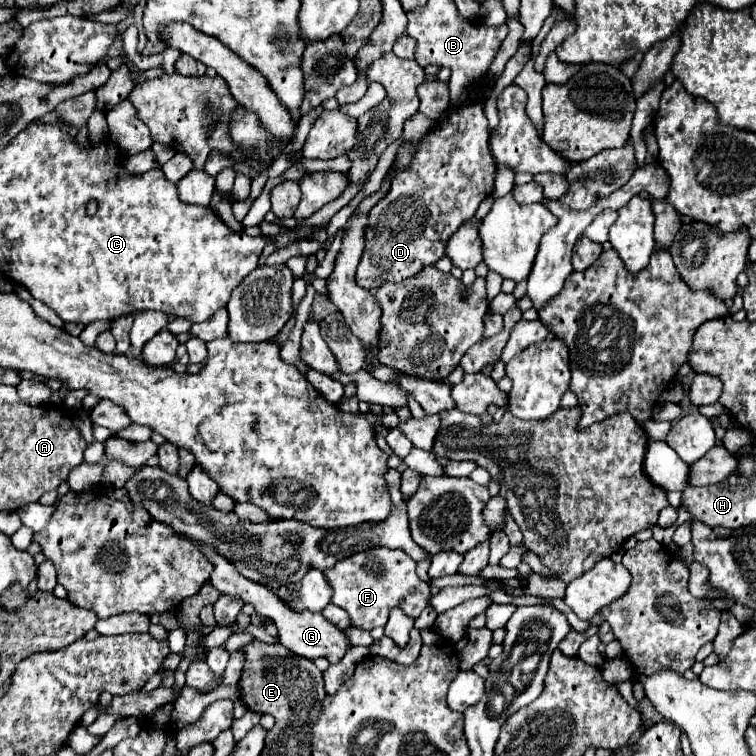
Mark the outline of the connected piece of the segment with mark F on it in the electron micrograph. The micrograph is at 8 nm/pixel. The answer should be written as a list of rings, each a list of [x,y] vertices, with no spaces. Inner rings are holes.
[[[376,547],[368,553],[356,553],[348,559],[338,561],[332,569],[326,569],[324,577],[334,589],[332,603],[350,613],[354,627],[366,631],[374,627],[384,627],[384,621],[394,607],[400,607],[412,619],[416,619],[428,607],[430,585],[416,575],[416,561],[408,557],[402,549]],[[372,563],[376,563],[378,567],[374,569]]]

